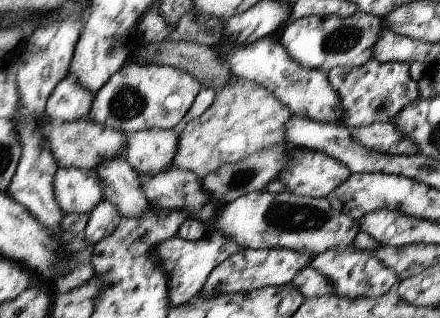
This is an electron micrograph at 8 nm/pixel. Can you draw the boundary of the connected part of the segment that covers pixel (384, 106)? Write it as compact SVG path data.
M372 58L359 67L334 67L327 77L340 97L343 106L340 124L346 127L392 121L406 105L419 98L418 83L410 76L408 63L381 63Z

